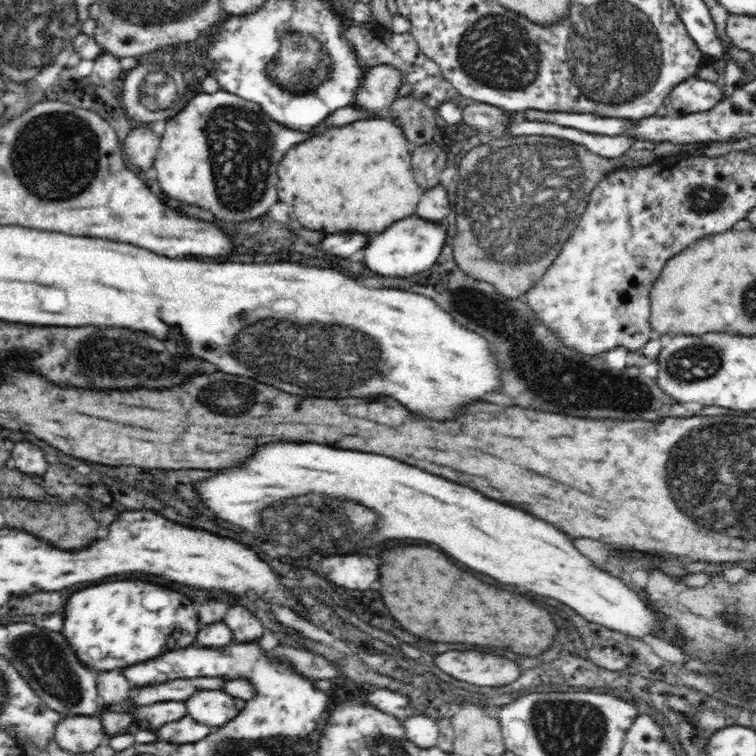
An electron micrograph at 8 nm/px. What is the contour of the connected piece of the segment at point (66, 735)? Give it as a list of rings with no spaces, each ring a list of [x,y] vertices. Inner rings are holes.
[[[98,714],[63,718],[56,725],[53,734],[55,743],[62,750],[79,755],[93,751],[100,744],[105,744],[107,738]]]

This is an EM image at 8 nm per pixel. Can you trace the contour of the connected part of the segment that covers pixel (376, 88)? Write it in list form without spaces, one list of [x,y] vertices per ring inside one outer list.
[[[388,65],[367,67],[360,86],[355,90],[353,107],[372,114],[386,110],[403,84],[402,75]]]

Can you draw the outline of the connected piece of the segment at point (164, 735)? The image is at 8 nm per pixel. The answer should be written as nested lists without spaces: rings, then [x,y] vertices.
[[[184,716],[182,720],[163,724],[158,728],[158,740],[178,745],[191,745],[206,738],[210,734],[210,726],[194,722],[190,716]]]

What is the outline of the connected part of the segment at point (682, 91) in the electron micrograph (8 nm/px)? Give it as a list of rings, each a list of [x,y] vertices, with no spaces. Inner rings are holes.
[[[689,77],[669,92],[667,103],[682,115],[706,112],[724,98],[718,83]]]

